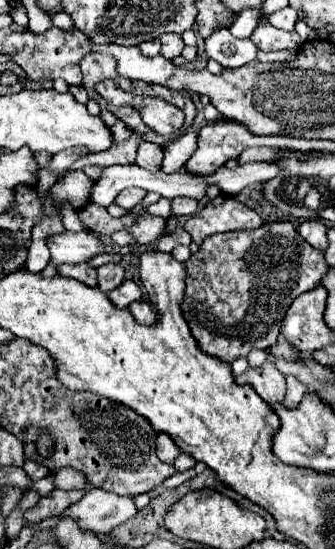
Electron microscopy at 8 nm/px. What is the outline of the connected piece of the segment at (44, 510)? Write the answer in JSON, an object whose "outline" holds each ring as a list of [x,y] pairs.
{"outline":[[[53,489],[49,495],[41,497],[35,507],[25,511],[25,521],[39,523],[39,521],[49,519],[49,517],[59,517],[67,507],[71,507],[73,503],[83,499],[85,493],[87,493],[85,489],[71,489],[71,491]]]}

